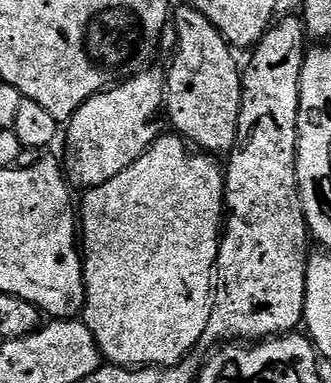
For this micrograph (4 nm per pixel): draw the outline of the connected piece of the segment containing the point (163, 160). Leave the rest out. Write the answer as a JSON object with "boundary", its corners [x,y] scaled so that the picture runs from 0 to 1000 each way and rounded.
{"boundary":[[[492,347],[444,381],[438,399],[426,399],[426,410],[402,420],[402,431],[390,431],[390,441],[353,452],[341,473],[317,473],[317,483],[293,483],[248,512],[245,663],[251,668],[251,742],[263,757],[263,783],[251,789],[245,833],[263,846],[269,869],[281,869],[299,916],[320,945],[350,948],[356,958],[517,958],[523,950],[556,945],[574,930],[565,924],[589,903],[604,903],[637,825],[650,684],[662,668],[668,585],[680,572],[674,525],[680,446],[665,428],[659,436],[637,415],[647,413],[634,402],[592,399],[544,355],[526,347],[508,347],[508,352]]]}

